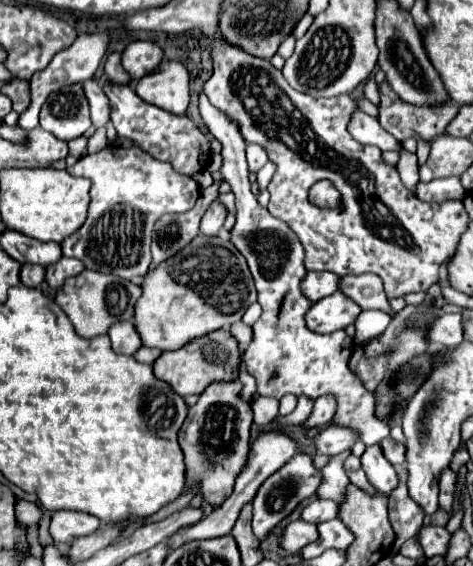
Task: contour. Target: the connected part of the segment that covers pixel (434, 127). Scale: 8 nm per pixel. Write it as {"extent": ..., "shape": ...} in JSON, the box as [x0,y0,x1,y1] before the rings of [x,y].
{"extent":[377,81,457,143],"shape":[[[383,81],[379,85],[379,95],[381,95],[381,103],[377,105],[377,111],[379,111],[379,125],[391,133],[399,143],[403,143],[405,139],[423,139],[423,141],[431,141],[439,135],[445,133],[445,127],[447,123],[457,115],[457,105],[453,101],[445,101],[441,105],[411,105],[403,99],[399,99],[399,95],[389,87],[387,81]]]}

